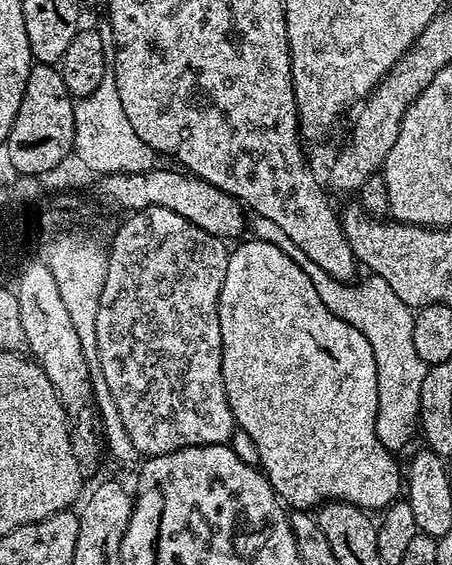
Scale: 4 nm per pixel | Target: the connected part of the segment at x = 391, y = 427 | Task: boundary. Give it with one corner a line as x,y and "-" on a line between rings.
315,262
312,263
312,270
306,270
304,273
321,297
322,304
325,304
334,316
338,316
340,320
346,321
351,327
358,329
358,332
362,332
362,336
370,343
374,351
375,367
378,368
378,416
375,418
375,431
378,432
378,438
384,447
393,452
400,452
419,429
421,388
427,374
427,366
414,347
413,309
391,291
390,284
387,284
386,280
373,274
367,275
368,278
362,282
344,283
334,280

